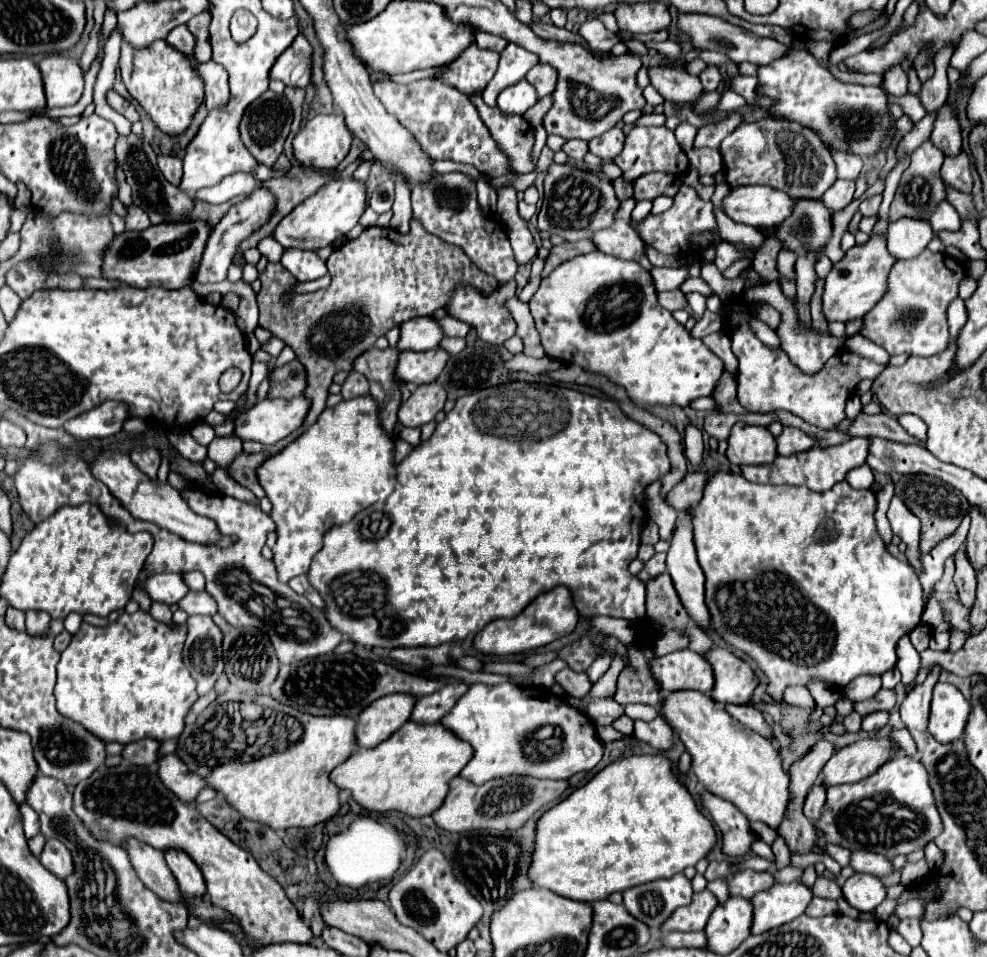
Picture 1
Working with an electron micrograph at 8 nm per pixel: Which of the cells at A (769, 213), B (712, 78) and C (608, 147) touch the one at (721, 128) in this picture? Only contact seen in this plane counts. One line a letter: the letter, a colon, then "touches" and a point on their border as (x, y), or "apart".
A: apart
B: apart
C: apart

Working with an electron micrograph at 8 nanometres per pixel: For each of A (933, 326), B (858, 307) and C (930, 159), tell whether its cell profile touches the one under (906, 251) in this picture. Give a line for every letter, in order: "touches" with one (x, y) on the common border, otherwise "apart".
A: touches (912, 257)
B: touches (887, 249)
C: touches (910, 218)

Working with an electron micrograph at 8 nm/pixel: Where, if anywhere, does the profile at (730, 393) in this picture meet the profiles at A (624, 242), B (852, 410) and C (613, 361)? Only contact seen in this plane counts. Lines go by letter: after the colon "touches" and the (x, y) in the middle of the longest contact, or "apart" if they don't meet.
A: apart
B: apart
C: touches (718, 384)

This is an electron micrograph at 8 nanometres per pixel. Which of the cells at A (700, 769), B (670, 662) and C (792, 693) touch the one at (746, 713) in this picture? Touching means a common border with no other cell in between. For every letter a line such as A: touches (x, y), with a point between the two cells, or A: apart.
A: touches (745, 725)
B: apart
C: apart

